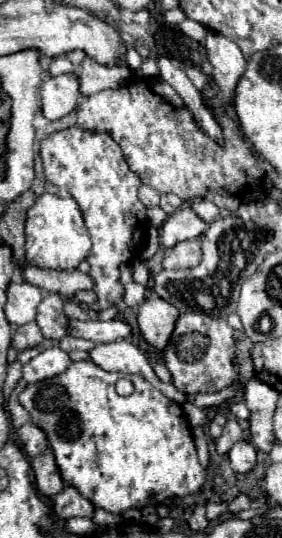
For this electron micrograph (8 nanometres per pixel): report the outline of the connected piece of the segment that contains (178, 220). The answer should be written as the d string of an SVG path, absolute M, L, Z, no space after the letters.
M190 205L180 207L176 213L172 213L164 225L162 225L162 245L174 247L180 241L196 239L208 229L208 223L204 223Z

